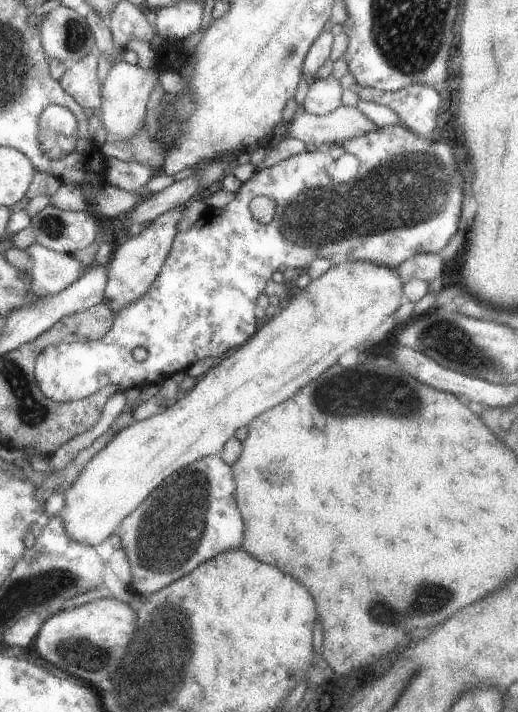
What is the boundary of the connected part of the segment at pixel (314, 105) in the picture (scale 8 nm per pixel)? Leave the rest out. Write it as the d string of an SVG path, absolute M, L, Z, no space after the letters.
M333 77L317 78L308 84L303 104L300 106L312 115L327 114L341 105L342 92L339 81Z

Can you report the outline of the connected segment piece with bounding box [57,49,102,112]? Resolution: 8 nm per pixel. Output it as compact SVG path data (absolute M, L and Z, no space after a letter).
M89 51L87 56L75 62L59 76L59 86L81 106L82 109L96 112L101 104L102 83L97 82L97 60L99 52Z

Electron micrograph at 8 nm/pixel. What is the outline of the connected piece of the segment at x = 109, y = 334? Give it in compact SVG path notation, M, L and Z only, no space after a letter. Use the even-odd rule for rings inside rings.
M384 125L373 128L367 134L361 134L361 136L337 142L337 144L325 142L316 146L311 152L305 150L300 154L291 155L277 162L277 164L257 170L247 181L240 184L239 189L237 192L234 192L229 204L214 209L207 207L199 220L189 230L175 234L169 252L166 254L157 276L151 282L151 286L145 290L145 294L141 298L137 298L135 302L131 302L131 304L123 306L121 310L117 310L117 314L114 314L112 317L109 330L101 338L82 343L60 342L46 346L41 350L34 358L34 381L37 388L39 388L45 398L64 403L85 398L85 396L93 394L93 392L105 385L115 385L118 386L119 390L125 390L133 386L143 387L150 384L161 384L168 377L174 376L179 372L184 373L191 364L201 358L211 357L215 361L218 361L230 350L245 342L256 331L257 326L255 324L255 316L253 316L256 296L259 296L263 292L265 284L271 278L271 274L279 266L292 267L293 269L307 269L309 262L315 258L327 258L333 265L339 264L339 262L357 261L373 262L377 266L397 268L401 262L405 262L407 258L413 258L415 254L438 253L441 246L445 246L447 240L457 230L457 218L459 218L459 206L461 206L461 190L459 190L459 186L461 186L461 178L455 172L455 162L453 162L451 146L447 146L445 141L435 134L426 137L417 136L417 134L413 134L411 130L407 130L401 125ZM256 196L265 196L265 198L271 198L275 202L273 216L267 224L261 224L261 222L248 217L248 202ZM135 348L143 348L143 352L145 352L145 358L141 358L141 362L137 362L133 357L133 350Z

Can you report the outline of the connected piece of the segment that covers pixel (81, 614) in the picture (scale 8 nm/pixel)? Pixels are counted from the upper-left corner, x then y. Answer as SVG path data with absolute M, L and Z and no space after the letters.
M107 595L72 610L63 608L46 618L33 646L43 661L60 668L70 678L81 678L84 684L99 690L96 686L101 686L117 670L135 632L137 624L131 606Z

